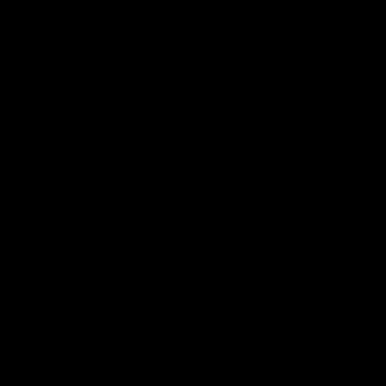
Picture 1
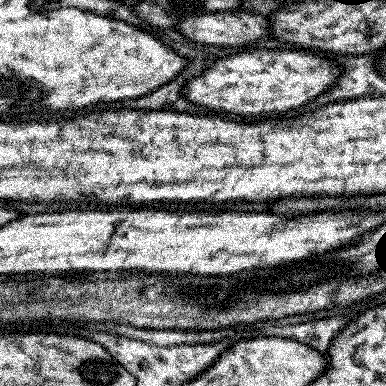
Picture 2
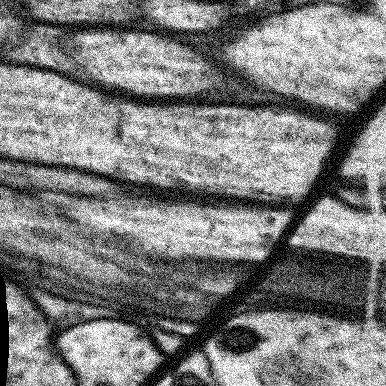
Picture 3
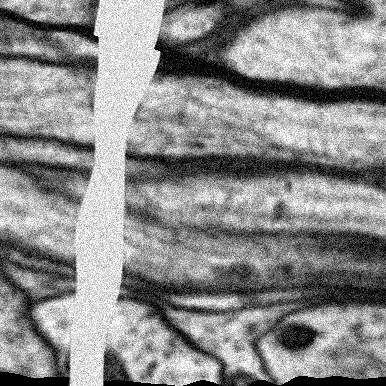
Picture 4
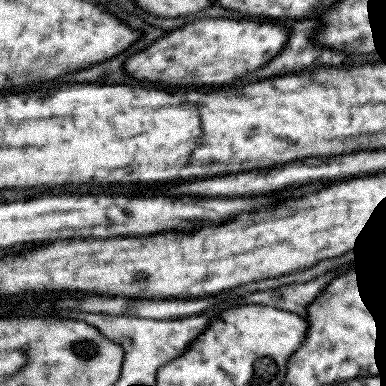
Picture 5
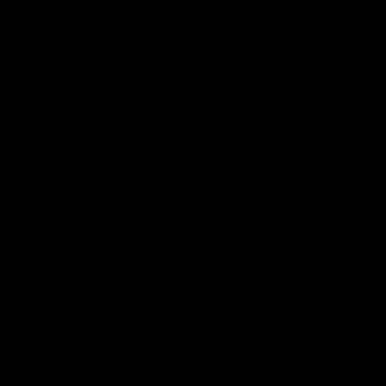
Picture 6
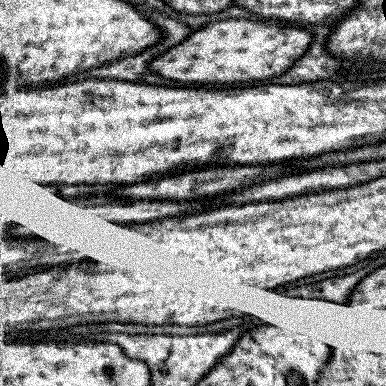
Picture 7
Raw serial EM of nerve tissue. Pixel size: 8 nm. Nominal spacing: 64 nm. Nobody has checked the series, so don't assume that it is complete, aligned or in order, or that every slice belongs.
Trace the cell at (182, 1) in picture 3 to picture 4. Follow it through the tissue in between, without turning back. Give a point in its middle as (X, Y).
(188, 22)

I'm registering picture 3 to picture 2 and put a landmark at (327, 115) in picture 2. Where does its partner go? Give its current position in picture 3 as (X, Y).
(59, 86)

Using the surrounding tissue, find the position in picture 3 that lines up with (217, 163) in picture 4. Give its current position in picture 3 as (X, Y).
(197, 199)

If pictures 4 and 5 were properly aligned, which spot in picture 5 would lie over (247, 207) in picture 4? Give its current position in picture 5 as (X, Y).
(137, 217)

